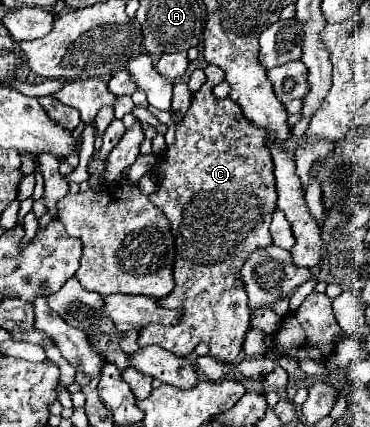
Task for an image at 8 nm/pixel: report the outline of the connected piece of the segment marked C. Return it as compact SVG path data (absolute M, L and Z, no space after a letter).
M217 66L205 68L207 82L195 92L191 106L185 118L177 124L175 142L167 146L153 166L153 174L157 176L159 184L157 190L149 196L149 200L163 210L167 220L171 222L171 232L175 238L175 264L173 264L173 280L175 288L165 296L159 298L157 304L171 310L181 310L181 318L173 326L163 324L147 324L139 332L139 346L161 346L179 358L191 356L193 348L199 342L209 344L209 356L215 360L231 362L239 356L243 348L243 338L249 330L251 310L247 304L245 282L241 278L241 268L245 260L257 252L267 248L271 242L269 222L271 214L277 208L277 190L275 190L275 176L273 176L273 162L269 148L265 144L265 130L255 126L251 120L245 118L241 106L237 106L231 98L217 100L213 96L213 86L225 78L225 72Z

